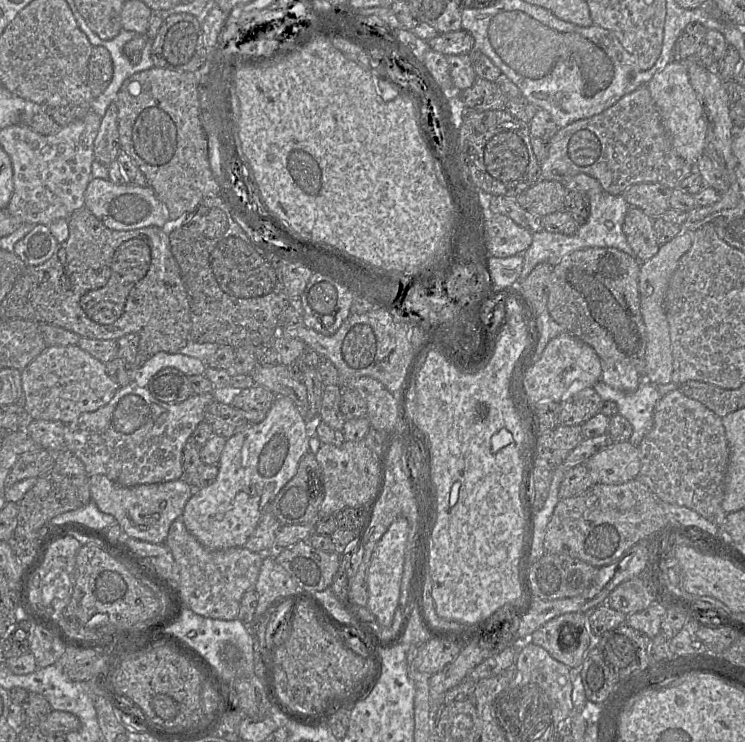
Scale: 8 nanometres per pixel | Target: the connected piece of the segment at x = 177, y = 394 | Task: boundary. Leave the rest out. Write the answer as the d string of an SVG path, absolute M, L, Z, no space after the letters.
M175 368L160 370L151 378L147 388L164 403L180 403L194 394L189 377Z

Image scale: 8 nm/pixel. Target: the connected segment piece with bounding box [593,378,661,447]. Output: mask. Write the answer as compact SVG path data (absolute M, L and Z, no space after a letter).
M642 378L634 392L616 390L602 380L594 386L603 401L613 401L618 406L618 414L626 418L633 427L629 442L638 447L643 437L652 429L654 407L661 399L656 385Z

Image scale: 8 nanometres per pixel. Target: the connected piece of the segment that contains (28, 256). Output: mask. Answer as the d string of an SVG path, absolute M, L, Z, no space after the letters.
M36 225L15 244L13 252L27 267L38 266L53 255L58 245L47 225Z

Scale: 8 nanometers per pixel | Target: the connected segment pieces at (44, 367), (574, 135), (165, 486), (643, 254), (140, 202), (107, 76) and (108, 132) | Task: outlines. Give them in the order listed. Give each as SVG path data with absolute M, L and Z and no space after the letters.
M78 345L47 347L21 370L22 404L30 419L68 424L80 415L106 405L120 386L110 378L105 363Z
M647 85L624 95L598 115L560 128L550 139L548 156L540 167L542 179L561 183L577 174L587 174L597 179L603 190L611 195L621 195L626 189L639 183L658 183L671 189L679 188L681 181L695 170L695 166L680 157L673 148Z
M102 474L89 477L91 500L100 511L114 516L124 537L153 544L163 544L171 524L181 518L185 504L192 496L192 488L184 479L168 482L122 486Z
M630 207L623 224L623 232L639 262L646 262L655 256L660 248L654 231L654 219L636 207Z
M92 178L85 191L85 208L105 226L114 230L144 227L167 228L170 225L166 206L151 187L135 184L114 184L110 179Z
M93 46L88 63L88 86L93 97L105 91L112 76L113 64L109 51L103 46Z
M112 102L101 119L99 132L94 141L94 158L106 166L117 159L121 150L117 116L118 108L116 103Z

